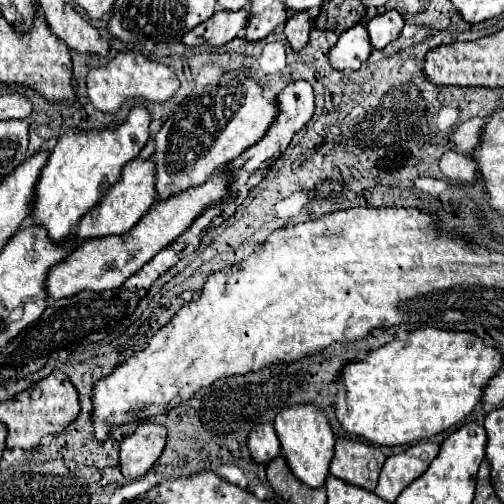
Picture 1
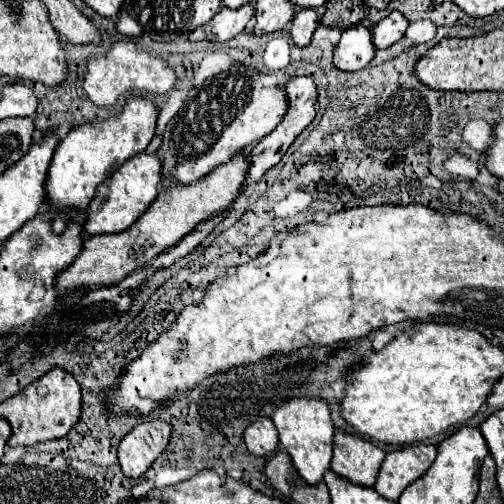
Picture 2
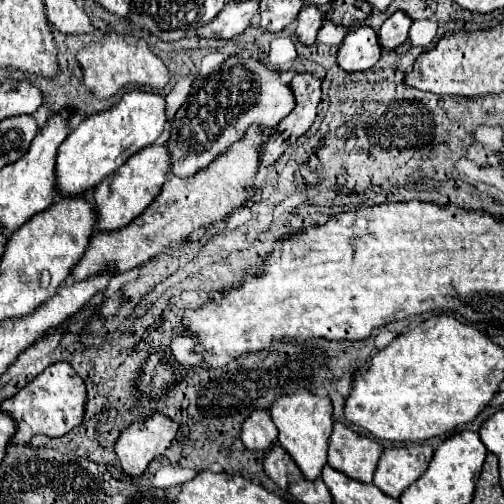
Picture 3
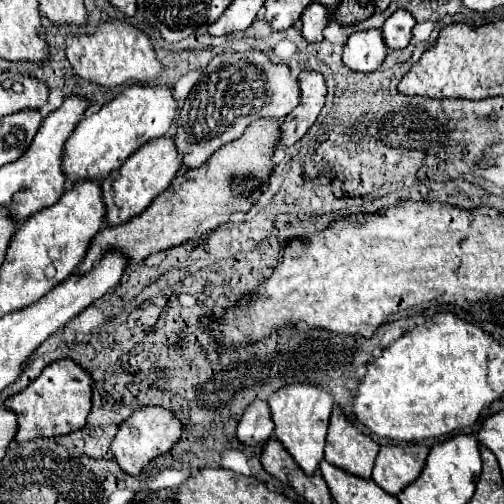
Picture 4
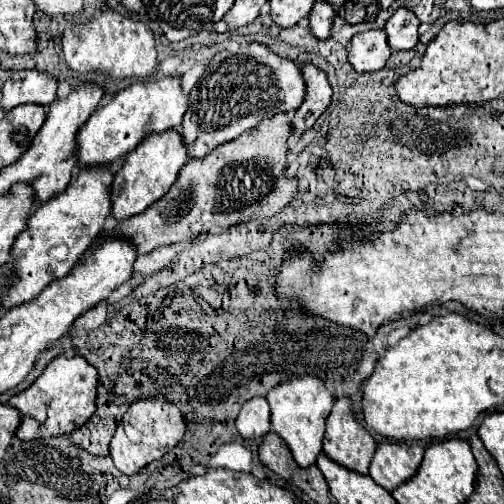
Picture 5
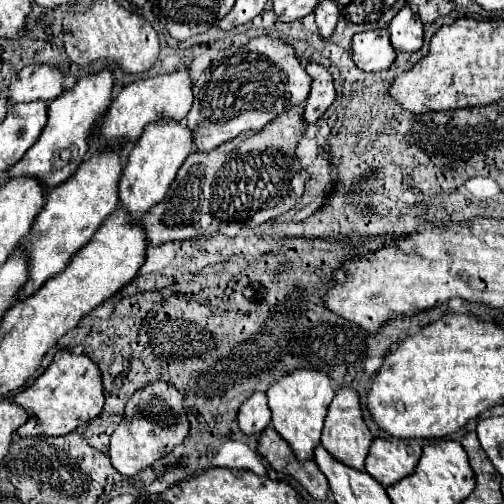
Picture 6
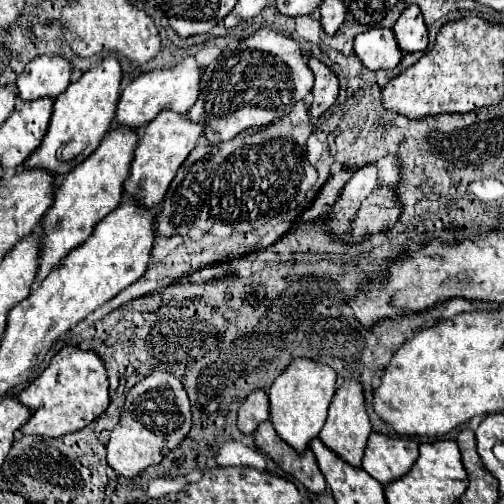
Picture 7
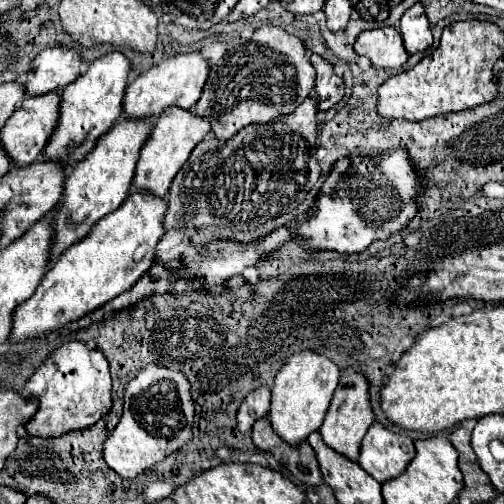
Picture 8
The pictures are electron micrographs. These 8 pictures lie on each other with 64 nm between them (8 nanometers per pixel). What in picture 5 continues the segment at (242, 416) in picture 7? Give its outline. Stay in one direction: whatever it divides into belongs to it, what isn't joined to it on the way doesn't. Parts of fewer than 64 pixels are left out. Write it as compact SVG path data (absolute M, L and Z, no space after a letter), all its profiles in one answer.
M256 396L244 404L236 418L236 428L244 438L256 440L270 432L270 406L264 396Z

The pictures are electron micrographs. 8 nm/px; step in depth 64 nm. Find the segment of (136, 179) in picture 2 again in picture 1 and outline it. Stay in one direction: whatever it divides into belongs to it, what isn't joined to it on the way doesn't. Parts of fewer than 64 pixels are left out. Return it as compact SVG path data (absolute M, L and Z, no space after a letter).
M134 158L122 168L122 176L118 184L112 184L100 204L90 208L86 216L80 220L80 226L76 230L78 240L86 238L100 238L108 234L126 234L154 204L156 200L156 168L150 158Z

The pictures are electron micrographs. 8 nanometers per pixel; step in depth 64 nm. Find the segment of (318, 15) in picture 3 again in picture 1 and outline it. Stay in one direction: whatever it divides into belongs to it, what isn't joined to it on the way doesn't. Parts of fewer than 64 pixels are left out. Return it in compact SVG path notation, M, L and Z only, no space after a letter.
M296 12L288 18L284 34L294 50L302 50L308 44L310 28L312 28L312 18L308 12Z

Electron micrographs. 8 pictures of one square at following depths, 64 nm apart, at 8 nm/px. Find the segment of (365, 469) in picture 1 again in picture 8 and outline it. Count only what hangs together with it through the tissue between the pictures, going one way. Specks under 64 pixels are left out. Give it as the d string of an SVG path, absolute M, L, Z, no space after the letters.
M352 372L352 374L344 374L340 378L340 384L334 392L334 398L330 402L330 408L326 412L326 418L320 426L320 434L324 438L324 442L328 446L332 446L334 450L338 450L340 454L344 454L350 460L356 460L360 454L360 444L362 438L366 434L366 430L370 428L370 424L374 422L374 412L370 406L370 382L364 374L360 372Z

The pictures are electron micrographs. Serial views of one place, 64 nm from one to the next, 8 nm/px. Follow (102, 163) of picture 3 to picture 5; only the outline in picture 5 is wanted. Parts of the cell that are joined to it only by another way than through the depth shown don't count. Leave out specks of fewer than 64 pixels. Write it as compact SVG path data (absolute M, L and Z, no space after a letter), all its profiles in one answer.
M180 76L130 84L128 88L120 90L106 106L98 108L90 116L90 120L80 128L76 138L80 166L90 168L96 164L114 164L114 160L132 152L144 136L180 126L180 120L188 110L188 104L190 98L182 90Z

